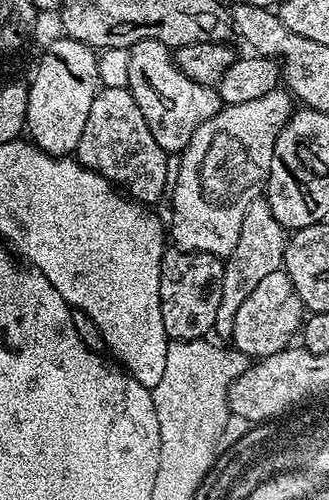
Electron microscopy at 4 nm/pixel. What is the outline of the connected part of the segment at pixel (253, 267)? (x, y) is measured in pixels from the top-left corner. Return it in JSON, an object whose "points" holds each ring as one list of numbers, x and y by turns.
{"points":[[260,196,256,200,252,200,252,204,248,204,248,212,244,212,240,240,236,240,236,248,232,248,232,252,224,262,222,299,220,308,216,312,213,329,215,335,219,334,219,336,217,335,219,339,230,338,232,324,236,320,236,308,240,308,240,304,244,304,248,292,252,292,252,288,256,288,256,284,260,284,260,280,264,280,264,276,283,269,282,261,287,241,288,232,280,224,280,220,276,220,276,216,272,216,272,208,267,204,265,197]]}

